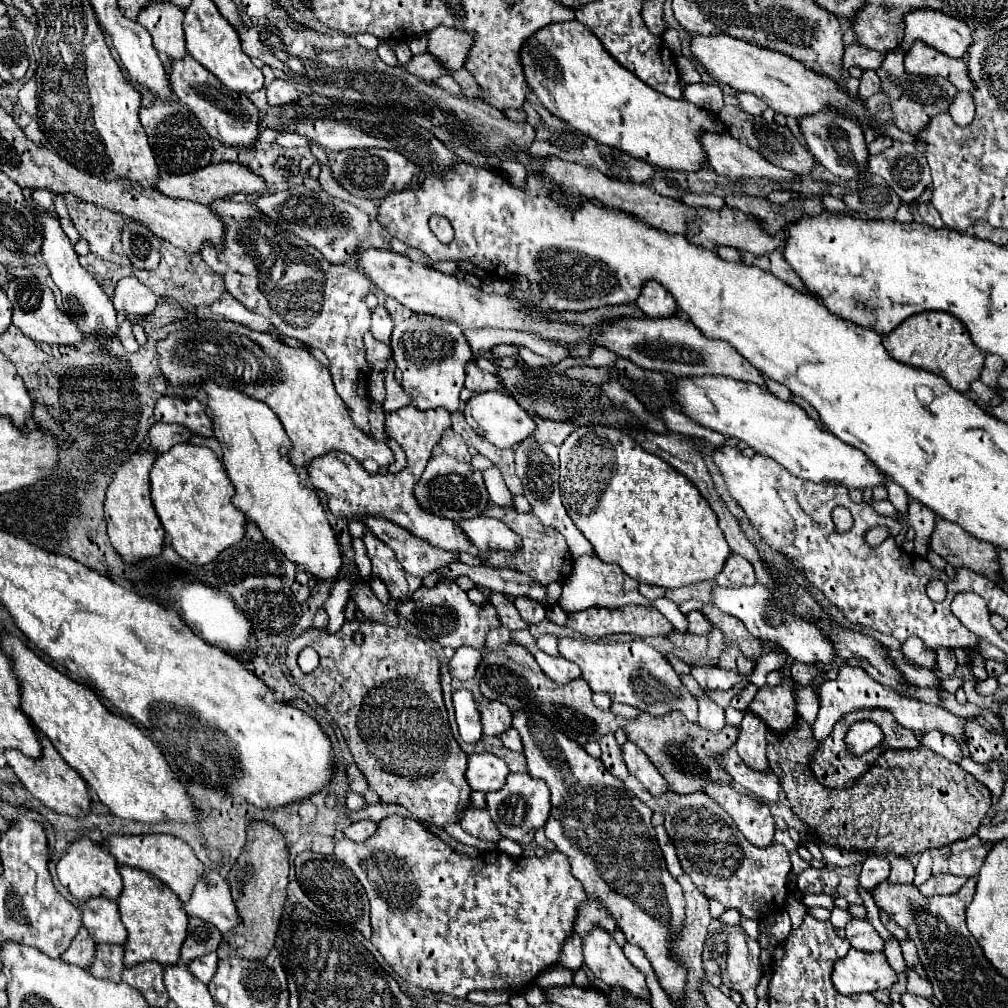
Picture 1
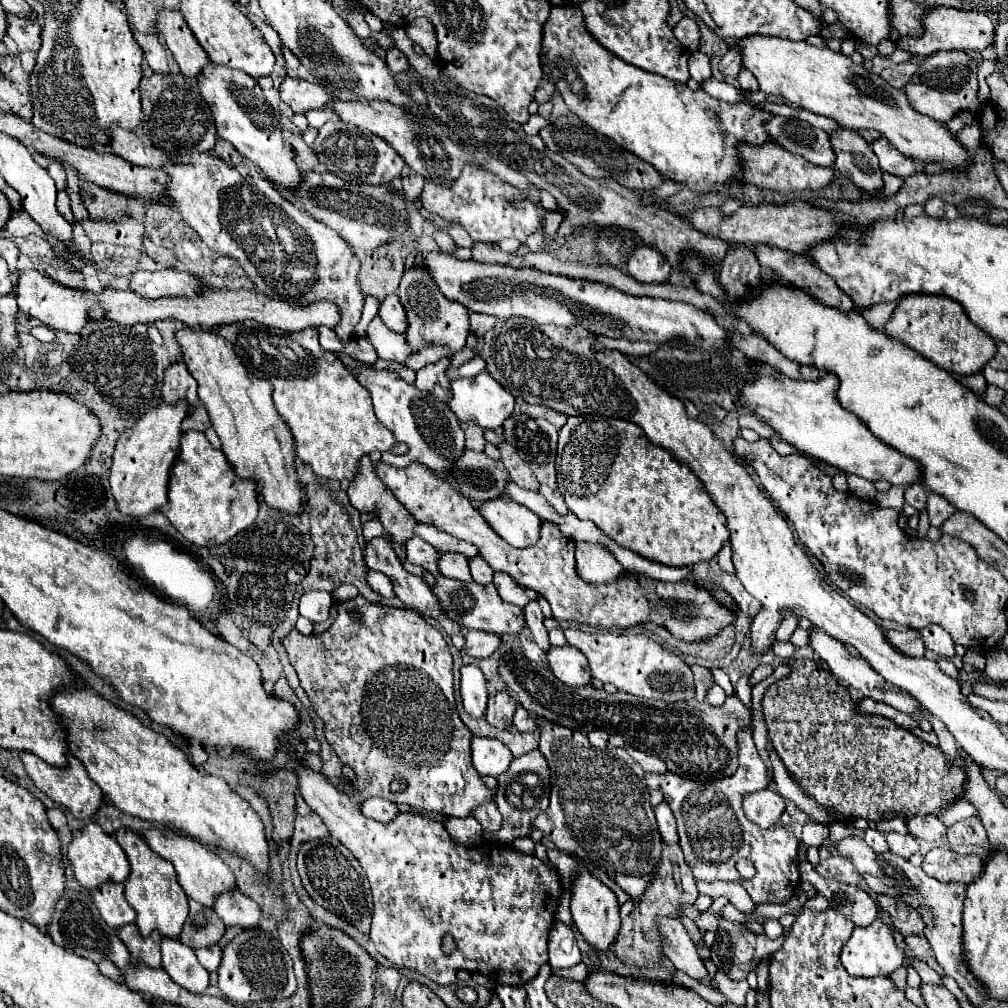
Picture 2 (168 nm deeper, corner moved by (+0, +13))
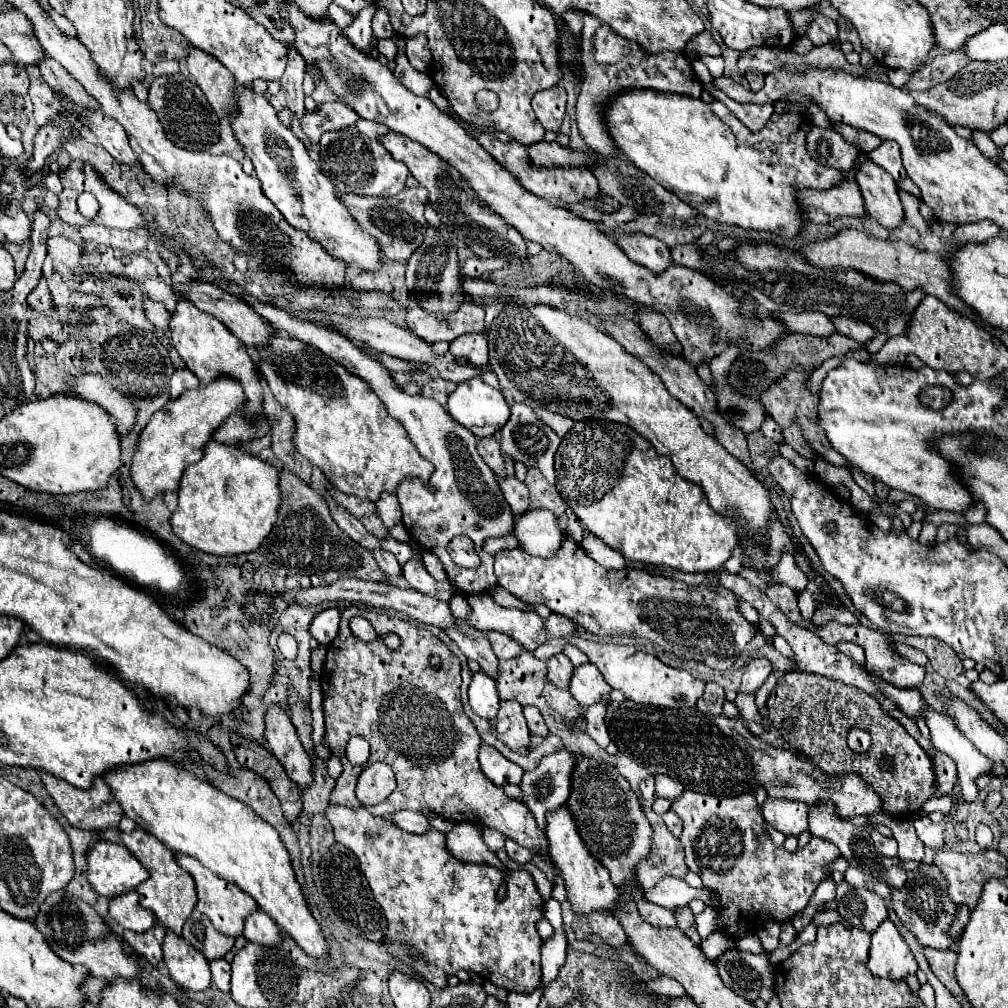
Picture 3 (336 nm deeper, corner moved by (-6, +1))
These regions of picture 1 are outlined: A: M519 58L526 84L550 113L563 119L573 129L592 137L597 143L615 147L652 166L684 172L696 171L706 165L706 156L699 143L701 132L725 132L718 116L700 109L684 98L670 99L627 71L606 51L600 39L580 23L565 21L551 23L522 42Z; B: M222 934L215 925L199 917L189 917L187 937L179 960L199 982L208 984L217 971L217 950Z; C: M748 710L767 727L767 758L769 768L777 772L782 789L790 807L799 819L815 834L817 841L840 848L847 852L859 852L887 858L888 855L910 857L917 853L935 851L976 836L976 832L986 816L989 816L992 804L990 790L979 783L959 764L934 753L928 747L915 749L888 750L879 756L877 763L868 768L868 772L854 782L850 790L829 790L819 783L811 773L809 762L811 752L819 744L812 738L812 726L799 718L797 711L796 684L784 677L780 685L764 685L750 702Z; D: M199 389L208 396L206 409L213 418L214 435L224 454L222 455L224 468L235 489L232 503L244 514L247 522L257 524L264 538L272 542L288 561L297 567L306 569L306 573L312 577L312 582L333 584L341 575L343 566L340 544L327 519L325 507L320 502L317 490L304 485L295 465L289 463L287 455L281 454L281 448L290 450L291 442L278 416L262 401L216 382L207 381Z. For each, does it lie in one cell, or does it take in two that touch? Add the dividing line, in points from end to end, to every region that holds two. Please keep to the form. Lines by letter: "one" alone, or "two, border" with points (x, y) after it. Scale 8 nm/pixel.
A: one
B: two, border (216, 952), (208, 952), (204, 956), (184, 963)
C: two, border (799, 718), (796, 724), (783, 736), (773, 736), (767, 730)
D: one

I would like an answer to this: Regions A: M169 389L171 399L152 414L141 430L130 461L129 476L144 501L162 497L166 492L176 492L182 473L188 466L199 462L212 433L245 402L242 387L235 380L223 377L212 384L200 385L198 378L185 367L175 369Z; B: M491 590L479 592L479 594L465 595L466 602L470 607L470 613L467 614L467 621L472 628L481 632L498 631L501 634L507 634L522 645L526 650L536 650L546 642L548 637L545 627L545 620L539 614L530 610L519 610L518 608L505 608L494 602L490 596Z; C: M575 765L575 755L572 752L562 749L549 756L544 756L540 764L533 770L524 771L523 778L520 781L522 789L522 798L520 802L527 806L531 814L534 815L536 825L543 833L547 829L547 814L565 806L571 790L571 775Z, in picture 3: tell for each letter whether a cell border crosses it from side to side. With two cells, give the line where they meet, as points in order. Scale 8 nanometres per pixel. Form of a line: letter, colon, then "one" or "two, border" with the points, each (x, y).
A: two, border (200, 385), (197, 388), (187, 389), (174, 399), (171, 399)
B: one
C: one

